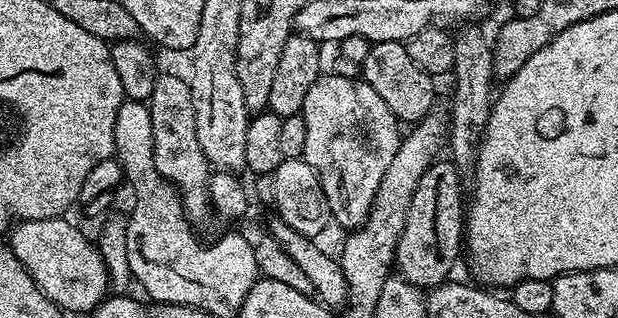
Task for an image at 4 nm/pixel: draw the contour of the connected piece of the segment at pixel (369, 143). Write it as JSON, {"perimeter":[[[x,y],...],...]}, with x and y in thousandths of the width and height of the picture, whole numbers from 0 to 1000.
{"perimeter":[[[521,236],[495,286],[489,365],[495,387],[490,500],[513,544],[532,638],[536,692],[557,726],[589,704],[612,575],[638,503],[650,440],[650,406],[639,362],[618,324],[618,299],[586,248]]]}

